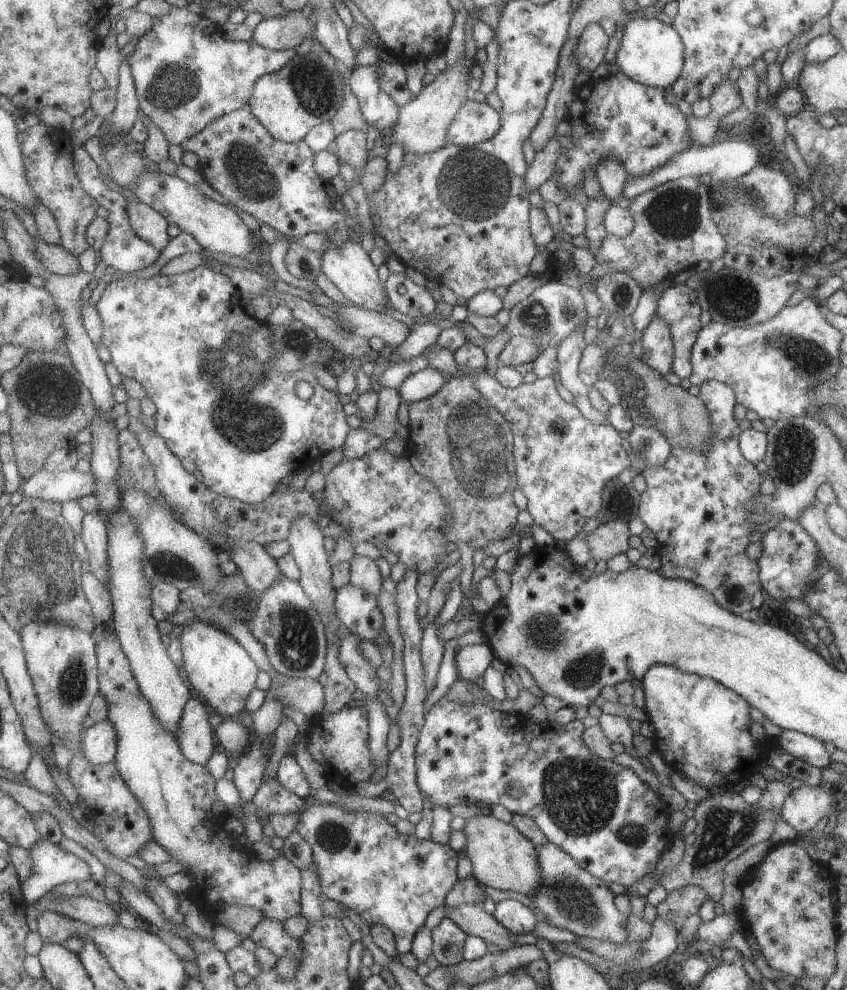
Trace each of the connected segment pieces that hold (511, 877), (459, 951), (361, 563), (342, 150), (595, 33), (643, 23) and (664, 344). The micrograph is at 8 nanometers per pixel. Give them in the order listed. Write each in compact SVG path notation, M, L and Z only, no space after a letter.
M481 814L467 819L462 831L467 834L465 853L472 863L472 874L485 887L511 890L529 897L543 886L537 847L515 826L515 823L503 822L491 814Z
M445 917L439 926L432 930L434 936L434 954L440 965L458 965L464 960L464 948L468 934L449 917Z
M356 555L350 560L351 583L369 594L379 596L383 592L383 574L377 562L367 556Z
M348 130L338 135L334 151L342 161L353 166L356 174L365 171L369 148L367 148L367 132L363 130Z
M589 23L579 38L575 58L583 72L593 72L597 66L605 63L604 54L609 36L603 32L598 23Z
M635 18L622 27L622 36L615 52L615 65L621 74L626 74L633 82L661 88L670 87L683 66L683 45L679 34L671 25L658 19Z
M657 314L649 320L649 324L641 331L641 360L661 376L671 372L674 359L674 348L667 322L663 322Z

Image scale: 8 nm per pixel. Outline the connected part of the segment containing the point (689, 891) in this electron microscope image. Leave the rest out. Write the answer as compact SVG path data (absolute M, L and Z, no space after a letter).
M689 885L668 892L664 900L655 906L657 918L671 920L673 926L679 929L683 926L686 917L697 914L700 904L707 900L704 888Z

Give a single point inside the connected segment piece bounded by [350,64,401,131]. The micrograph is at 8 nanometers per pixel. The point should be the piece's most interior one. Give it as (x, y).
(381, 111)

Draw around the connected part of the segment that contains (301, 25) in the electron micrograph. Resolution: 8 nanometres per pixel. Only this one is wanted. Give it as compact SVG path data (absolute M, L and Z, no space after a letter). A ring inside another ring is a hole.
M291 10L287 15L275 15L254 28L253 39L271 50L297 48L315 28L313 16L305 18L302 10Z

